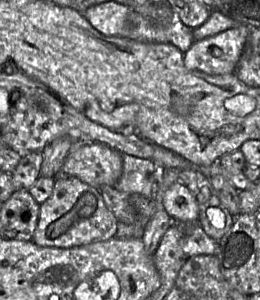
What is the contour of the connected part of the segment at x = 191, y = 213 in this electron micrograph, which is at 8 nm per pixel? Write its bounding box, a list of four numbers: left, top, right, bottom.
[162,183,199,224]

